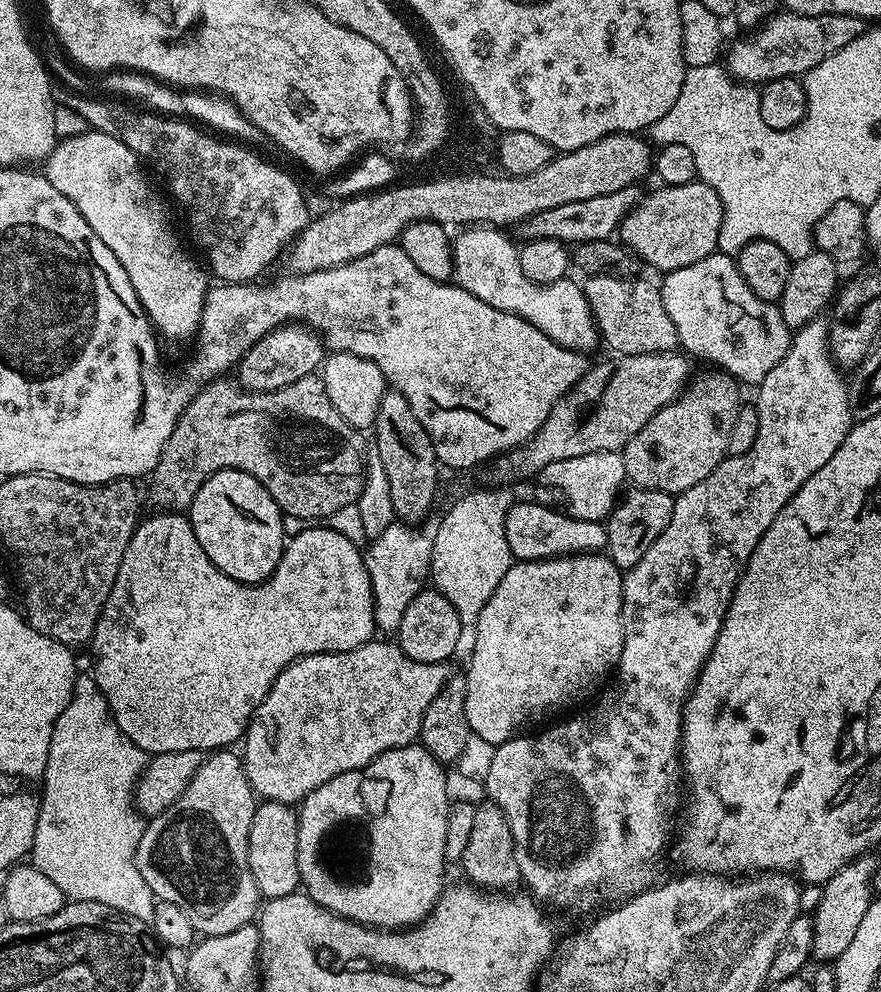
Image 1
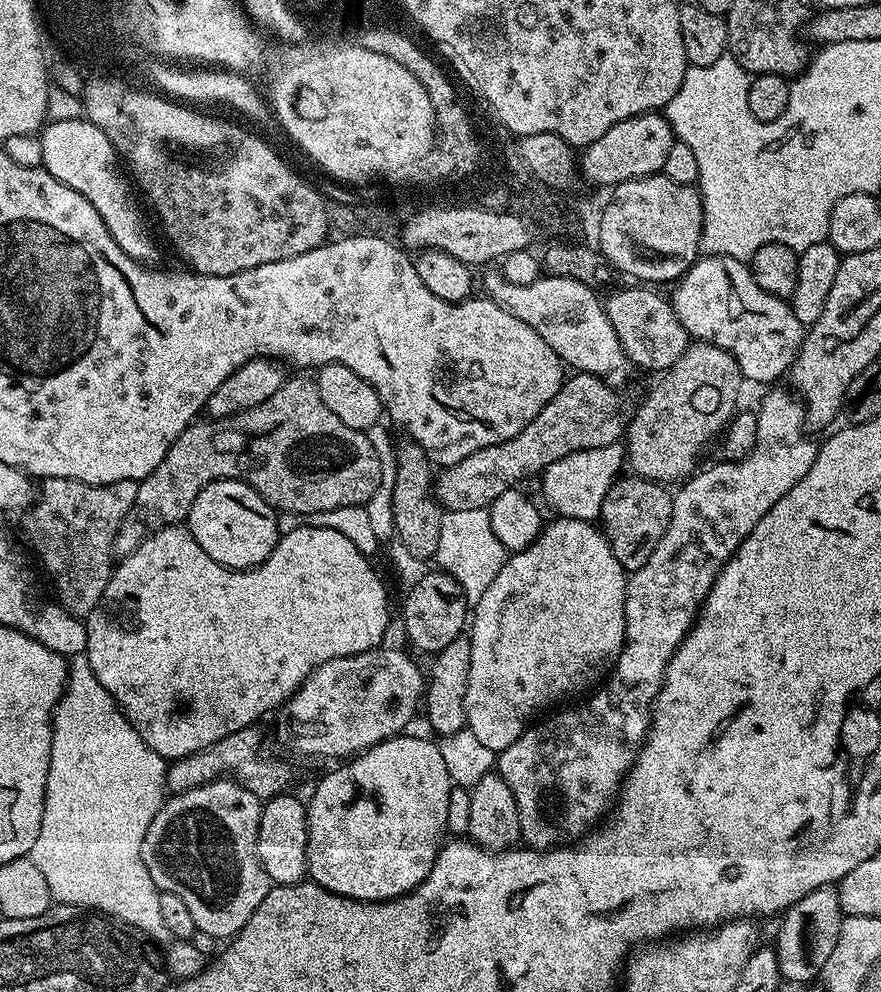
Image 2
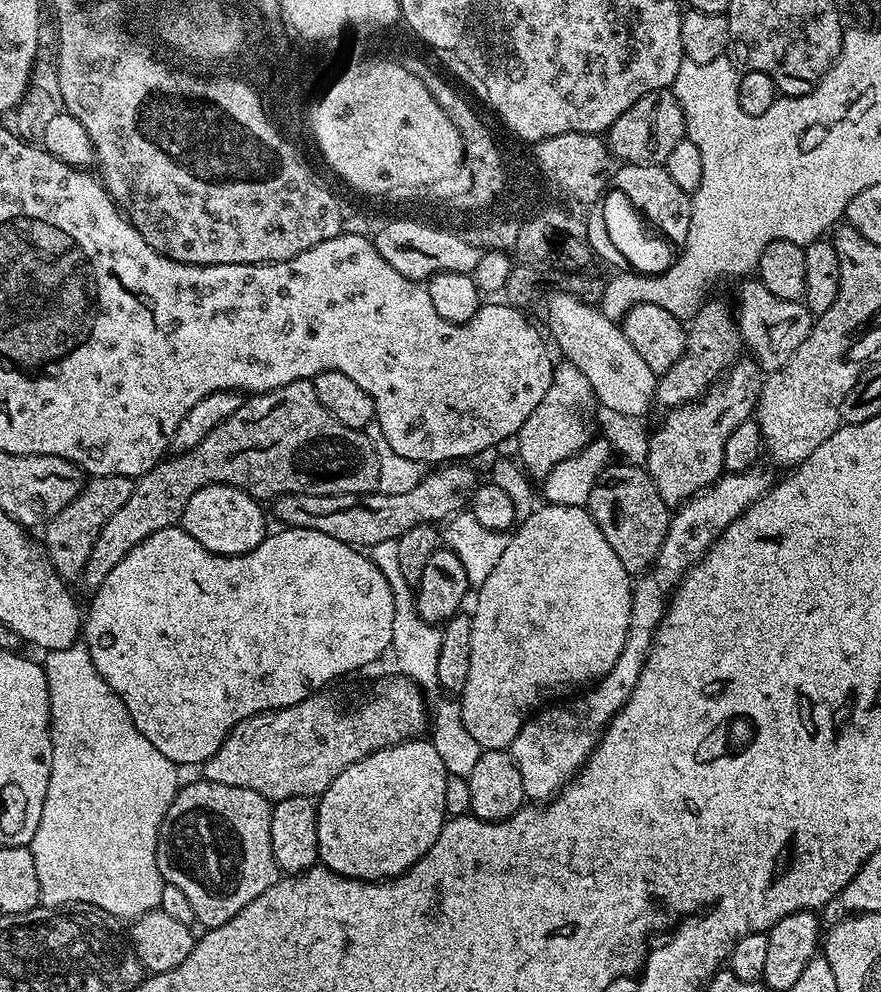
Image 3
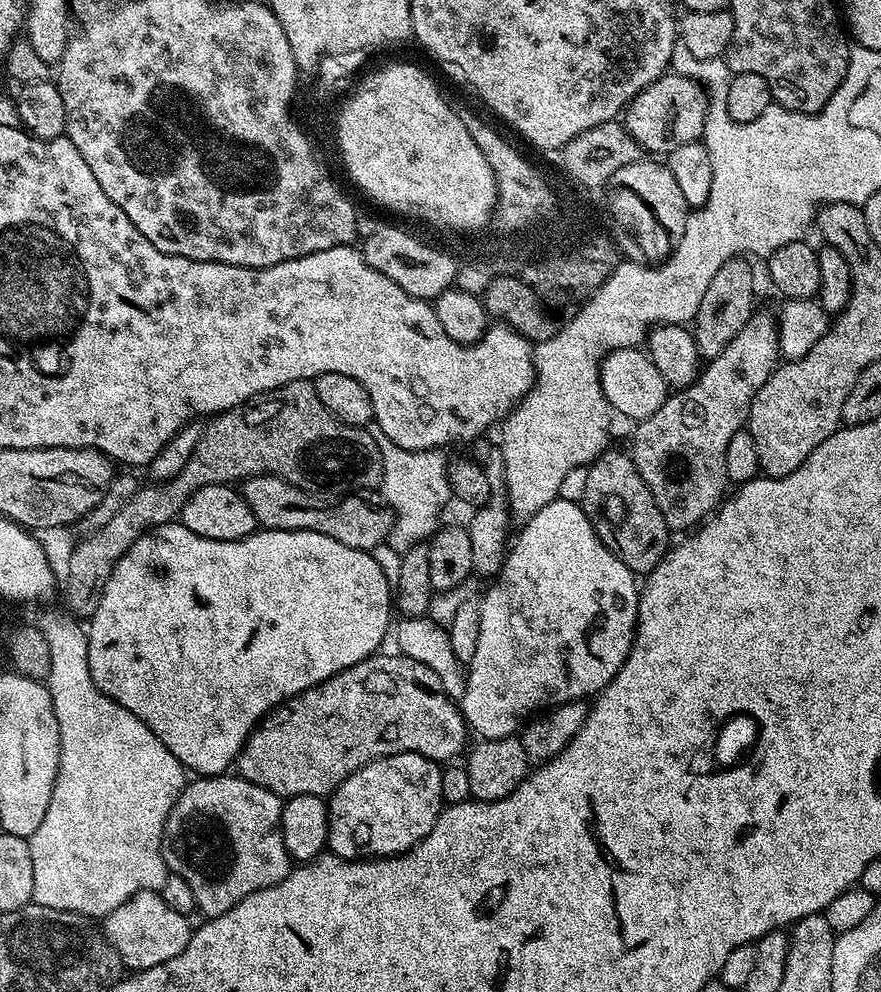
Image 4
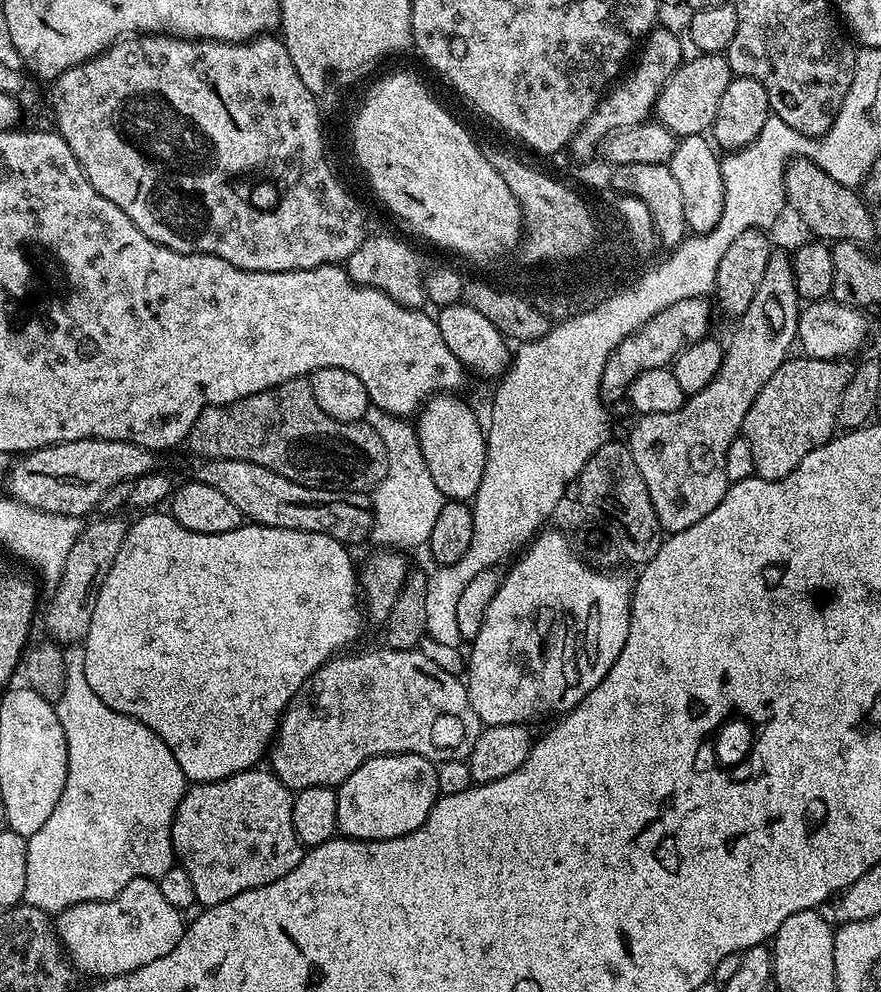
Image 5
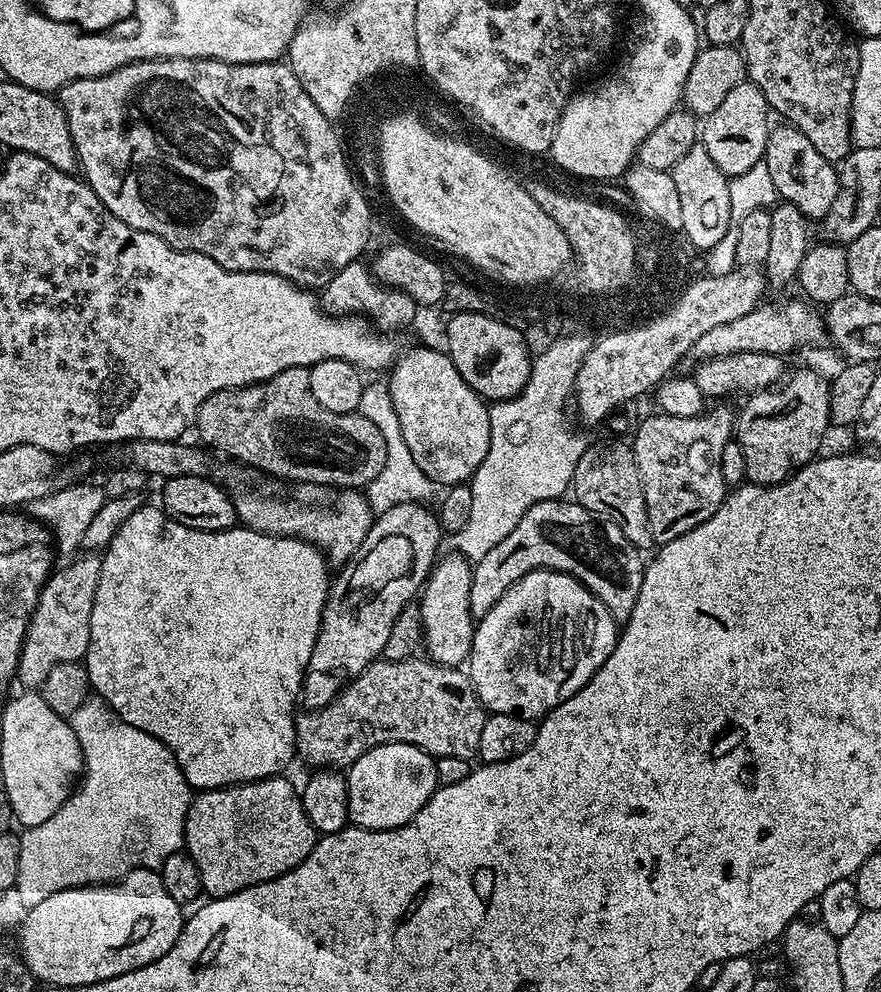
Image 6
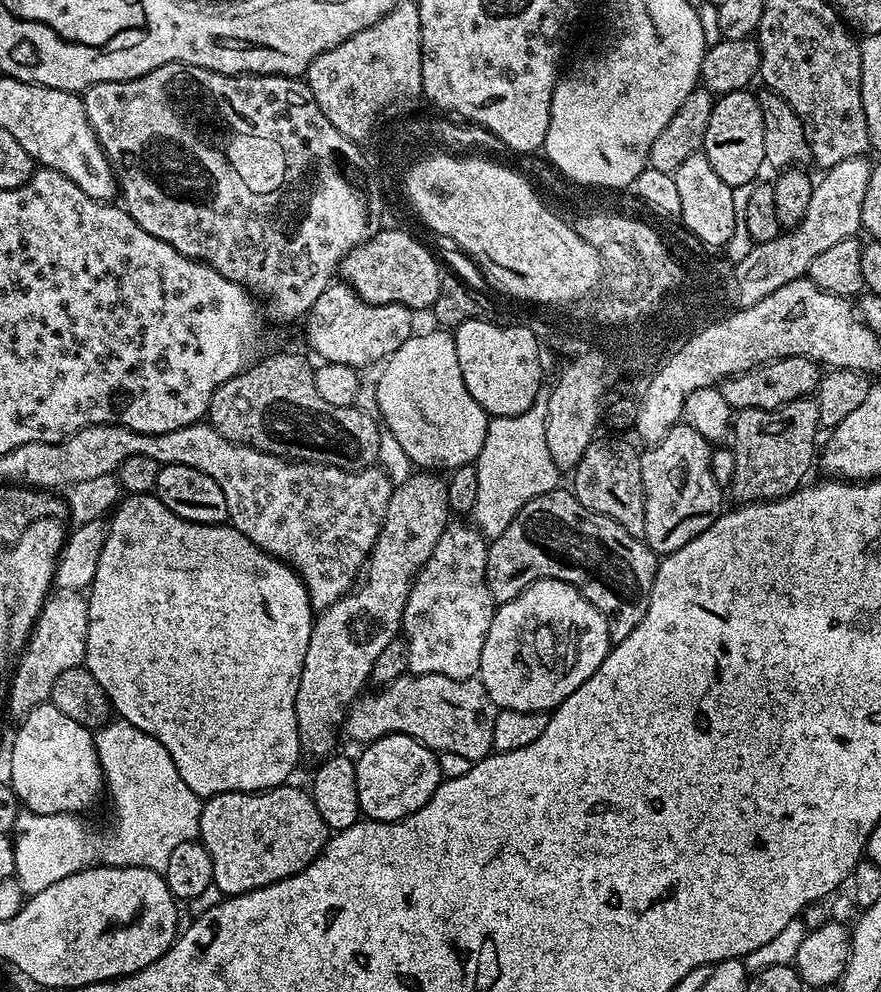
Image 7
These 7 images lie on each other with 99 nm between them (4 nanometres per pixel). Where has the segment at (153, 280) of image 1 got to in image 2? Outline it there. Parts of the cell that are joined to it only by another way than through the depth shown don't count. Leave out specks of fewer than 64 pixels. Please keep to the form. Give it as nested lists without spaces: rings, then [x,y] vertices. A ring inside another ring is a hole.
[[[88,119],[71,120],[70,122],[58,122],[53,120],[45,123],[39,133],[40,139],[40,160],[39,163],[58,182],[78,190],[82,198],[86,198],[98,210],[98,214],[104,222],[106,228],[118,242],[118,246],[131,260],[148,262],[152,256],[152,236],[144,229],[144,216],[136,209],[136,200],[132,197],[134,193],[133,185],[129,177],[123,171],[122,161],[116,155],[116,148],[94,126]]]

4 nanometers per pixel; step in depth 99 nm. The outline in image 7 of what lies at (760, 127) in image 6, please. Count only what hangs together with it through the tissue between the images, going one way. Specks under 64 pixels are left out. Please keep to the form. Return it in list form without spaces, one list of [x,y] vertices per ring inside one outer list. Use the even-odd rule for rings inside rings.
[[[751,91],[727,92],[719,97],[710,114],[710,126],[706,126],[706,138],[704,139],[704,157],[714,166],[718,178],[726,182],[732,188],[743,184],[752,184],[757,179],[760,167],[765,167],[764,143],[764,119],[760,109],[759,99],[751,96]]]

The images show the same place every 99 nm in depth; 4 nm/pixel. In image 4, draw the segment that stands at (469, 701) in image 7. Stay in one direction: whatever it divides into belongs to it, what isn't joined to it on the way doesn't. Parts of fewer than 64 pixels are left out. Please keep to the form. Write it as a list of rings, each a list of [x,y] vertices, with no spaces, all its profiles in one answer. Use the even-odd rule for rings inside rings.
[[[377,654],[368,656],[362,662],[358,662],[354,666],[350,666],[346,670],[342,670],[338,674],[334,674],[330,679],[323,680],[321,684],[316,684],[313,688],[308,688],[304,692],[300,692],[297,696],[291,696],[284,703],[276,705],[271,713],[264,717],[259,724],[256,725],[254,731],[248,736],[244,748],[240,755],[236,758],[234,765],[235,771],[244,780],[254,782],[258,786],[268,788],[275,796],[287,798],[289,796],[297,796],[298,794],[314,794],[315,796],[331,797],[335,788],[346,778],[350,778],[350,774],[354,774],[362,766],[366,766],[371,760],[377,760],[383,756],[393,756],[394,754],[402,754],[403,752],[417,752],[426,758],[437,762],[448,762],[451,756],[456,756],[460,751],[465,751],[464,743],[470,737],[470,729],[465,723],[464,715],[461,712],[461,705],[457,701],[444,692],[442,682],[439,681],[434,670],[430,670],[429,666],[423,665],[422,662],[415,661],[414,658],[406,657],[401,654],[394,656],[384,656],[385,654]]]

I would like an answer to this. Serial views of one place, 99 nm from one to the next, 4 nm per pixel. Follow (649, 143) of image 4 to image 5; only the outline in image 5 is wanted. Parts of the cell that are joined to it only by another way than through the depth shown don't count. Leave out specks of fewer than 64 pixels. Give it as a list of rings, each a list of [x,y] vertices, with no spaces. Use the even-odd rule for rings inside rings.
[[[696,54],[685,59],[676,73],[664,83],[656,99],[655,119],[677,138],[707,133],[718,114],[718,102],[733,79],[727,59],[720,54]]]

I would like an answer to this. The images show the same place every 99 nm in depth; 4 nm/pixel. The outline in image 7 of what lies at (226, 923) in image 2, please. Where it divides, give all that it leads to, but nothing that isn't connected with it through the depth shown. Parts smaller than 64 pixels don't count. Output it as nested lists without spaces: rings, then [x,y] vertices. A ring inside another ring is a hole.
[[[285,782],[278,788],[267,788],[264,792],[223,792],[217,796],[207,797],[200,810],[200,843],[206,846],[210,862],[214,866],[212,883],[215,891],[224,893],[225,897],[237,896],[262,886],[270,886],[282,878],[298,874],[324,849],[330,839],[330,830],[318,814],[311,795],[300,788],[291,788]]]

